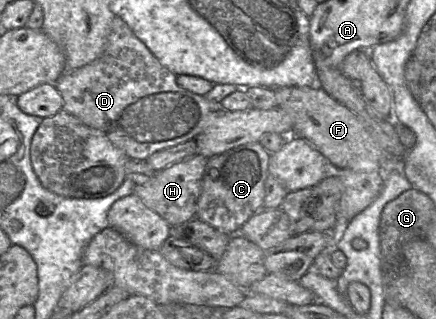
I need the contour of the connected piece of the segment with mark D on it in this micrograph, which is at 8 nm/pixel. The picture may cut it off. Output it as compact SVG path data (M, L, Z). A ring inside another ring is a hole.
M114 16L103 53L91 63L64 73L55 83L68 114L88 127L102 131L110 142L134 160L145 161L150 155L194 140L203 130L207 116L220 104L193 94L176 83L176 75L162 66L128 25Z

